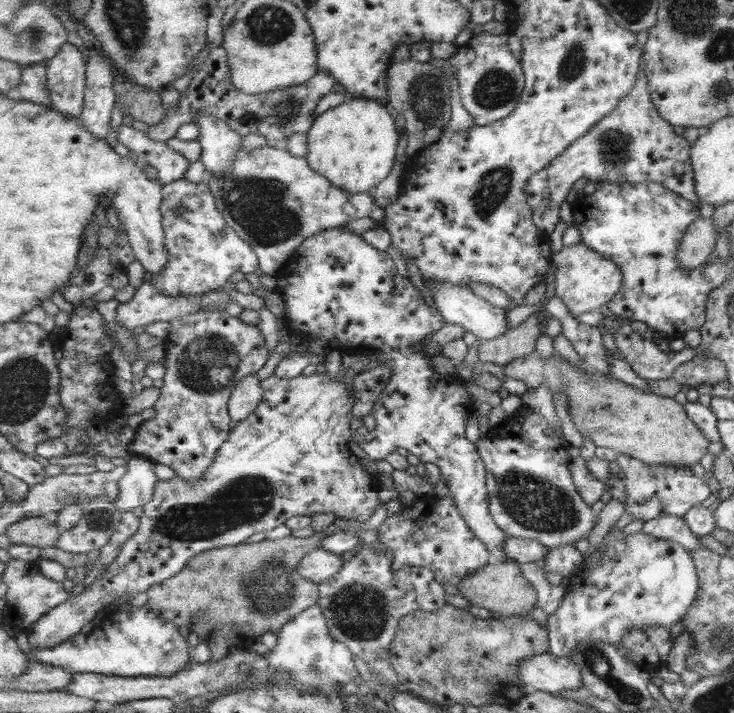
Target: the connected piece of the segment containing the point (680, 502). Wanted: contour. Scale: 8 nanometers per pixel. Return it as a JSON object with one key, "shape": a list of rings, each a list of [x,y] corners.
{"shape":[[[617,453],[617,462],[618,478],[624,481],[626,489],[625,510],[635,520],[647,522],[661,515],[682,517],[709,496],[705,479],[695,478],[689,468],[646,463],[625,453]]]}

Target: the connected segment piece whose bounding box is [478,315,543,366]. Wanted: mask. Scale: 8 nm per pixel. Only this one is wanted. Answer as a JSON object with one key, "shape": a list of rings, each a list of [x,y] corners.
{"shape":[[[531,315],[502,338],[482,341],[479,346],[479,359],[485,364],[503,366],[517,358],[525,358],[537,350],[537,340],[542,333],[540,316]]]}

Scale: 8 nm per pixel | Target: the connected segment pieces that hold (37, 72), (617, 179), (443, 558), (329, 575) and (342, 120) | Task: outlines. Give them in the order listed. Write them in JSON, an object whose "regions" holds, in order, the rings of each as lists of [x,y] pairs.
{"regions":[[[[47,61],[23,68],[21,84],[17,86],[21,100],[54,106],[47,88],[47,68]]],[[[645,70],[639,71],[637,85],[619,101],[619,105],[601,118],[584,137],[560,153],[546,171],[549,179],[548,196],[553,196],[553,210],[558,212],[561,202],[569,196],[571,188],[579,180],[615,184],[659,182],[693,206],[700,206],[695,193],[694,170],[691,169],[690,142],[675,132],[675,124],[663,118],[659,107],[653,103]]],[[[427,493],[409,504],[405,503],[399,513],[388,515],[377,528],[377,539],[394,552],[396,567],[431,568],[439,582],[455,586],[475,570],[481,570],[494,561],[486,543],[478,538],[465,521],[451,494],[447,494],[445,498],[437,498],[435,494]]],[[[317,549],[303,557],[299,571],[301,571],[301,576],[321,583],[331,581],[334,576],[341,572],[345,563],[341,555]]],[[[355,97],[316,117],[313,126],[307,132],[310,152],[307,160],[317,173],[325,175],[329,181],[341,189],[353,193],[371,192],[372,188],[385,180],[389,176],[389,172],[393,170],[402,131],[403,123],[389,114],[383,101]]]]}

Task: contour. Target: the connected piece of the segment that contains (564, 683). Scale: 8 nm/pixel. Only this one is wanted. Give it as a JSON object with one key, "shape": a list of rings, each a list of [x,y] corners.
{"shape":[[[551,652],[525,659],[521,663],[519,676],[531,690],[554,695],[584,686],[582,672],[575,661],[571,657],[560,657]]]}

